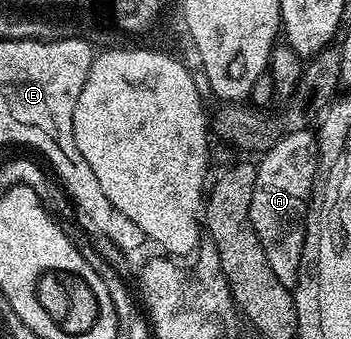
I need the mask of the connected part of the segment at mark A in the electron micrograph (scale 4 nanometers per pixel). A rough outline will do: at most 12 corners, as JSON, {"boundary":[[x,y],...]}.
{"boundary":[[317,137],[258,158],[249,219],[288,287],[299,281]]}

